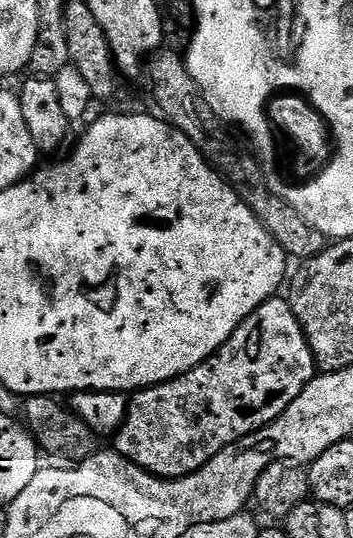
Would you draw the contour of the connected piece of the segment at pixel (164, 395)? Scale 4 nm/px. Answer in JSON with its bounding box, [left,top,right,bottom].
[113,298,317,479]

